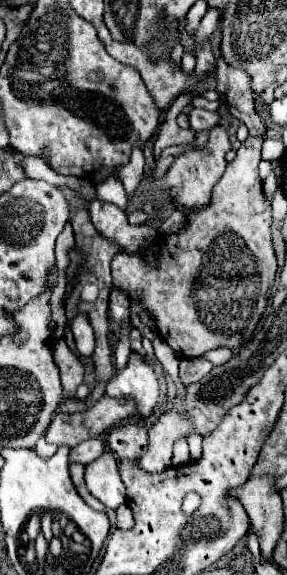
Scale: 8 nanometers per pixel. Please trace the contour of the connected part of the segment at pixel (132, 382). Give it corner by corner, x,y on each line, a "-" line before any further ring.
131,352
127,366
117,370
107,384
107,396
113,398
133,398
139,408
139,418
147,418
153,412
159,396
159,384
153,368
139,356

